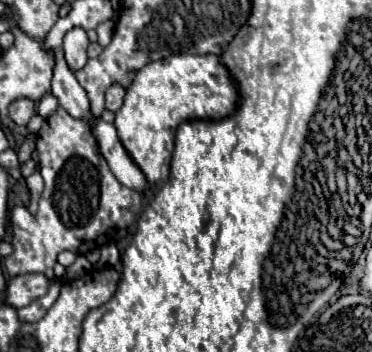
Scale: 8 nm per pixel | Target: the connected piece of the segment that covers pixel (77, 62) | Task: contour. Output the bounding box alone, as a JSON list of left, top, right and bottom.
[64,27,88,71]

